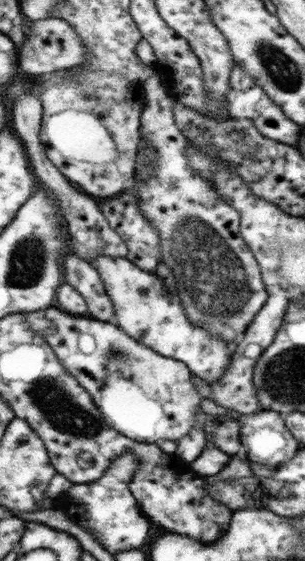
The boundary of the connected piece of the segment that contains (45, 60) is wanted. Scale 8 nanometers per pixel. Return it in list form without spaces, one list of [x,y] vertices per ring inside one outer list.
[[[45,18],[37,22],[27,21],[25,42],[19,52],[19,66],[25,75],[41,75],[81,66],[85,63],[85,45],[73,25],[60,18]]]

